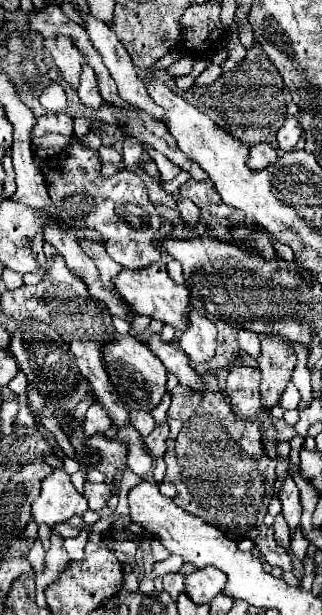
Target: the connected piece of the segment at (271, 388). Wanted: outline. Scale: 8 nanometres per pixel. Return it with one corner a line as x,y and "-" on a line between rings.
259,335
261,339
261,403
271,409
279,403
285,391
285,383
291,381
297,355
291,349
291,341
279,335

